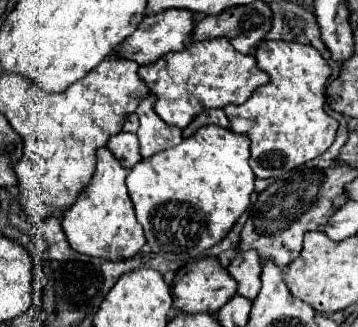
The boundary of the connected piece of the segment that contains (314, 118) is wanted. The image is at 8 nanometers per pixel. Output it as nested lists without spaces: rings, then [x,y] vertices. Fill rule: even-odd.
[[[265,40],[255,52],[257,66],[271,76],[271,82],[255,90],[241,106],[227,104],[223,110],[231,122],[231,130],[243,132],[251,140],[251,168],[257,178],[277,178],[317,156],[321,156],[335,140],[339,122],[325,112],[325,86],[331,76],[331,68],[323,54],[307,44],[285,42],[285,40]]]

